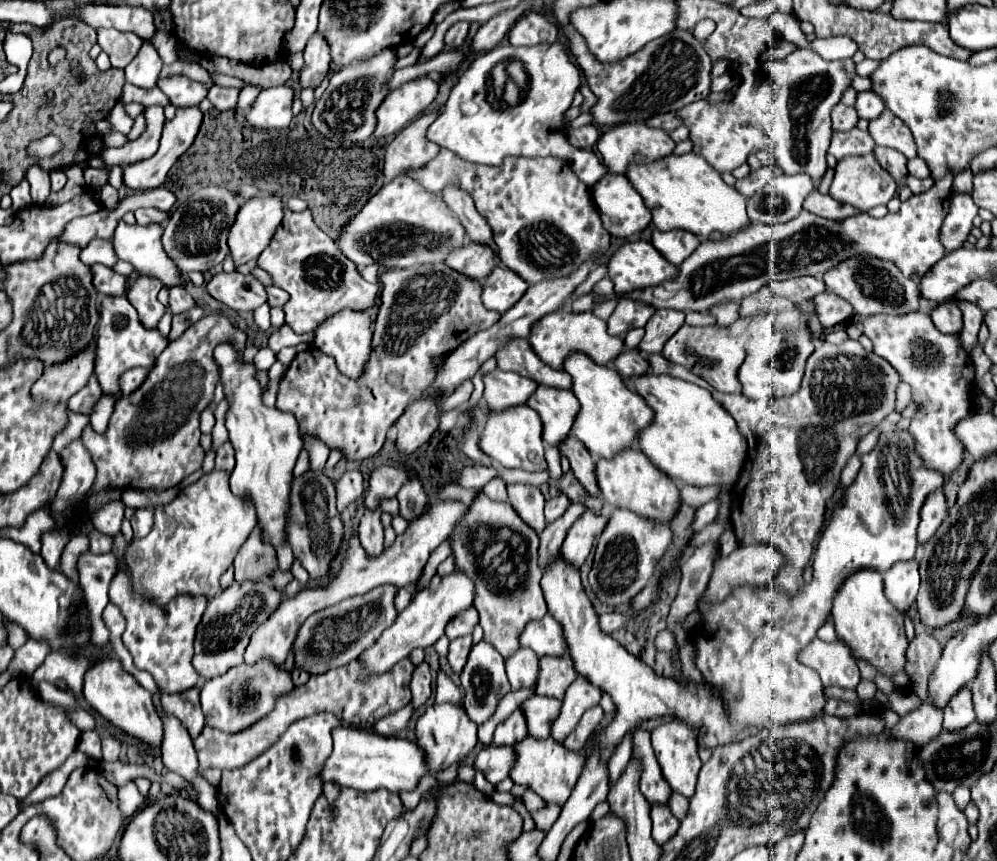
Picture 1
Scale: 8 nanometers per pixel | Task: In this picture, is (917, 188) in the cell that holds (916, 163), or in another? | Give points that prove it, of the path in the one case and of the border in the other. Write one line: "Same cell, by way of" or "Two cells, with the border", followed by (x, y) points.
Two cells, with the border (909, 175), (923, 179), (931, 177)

